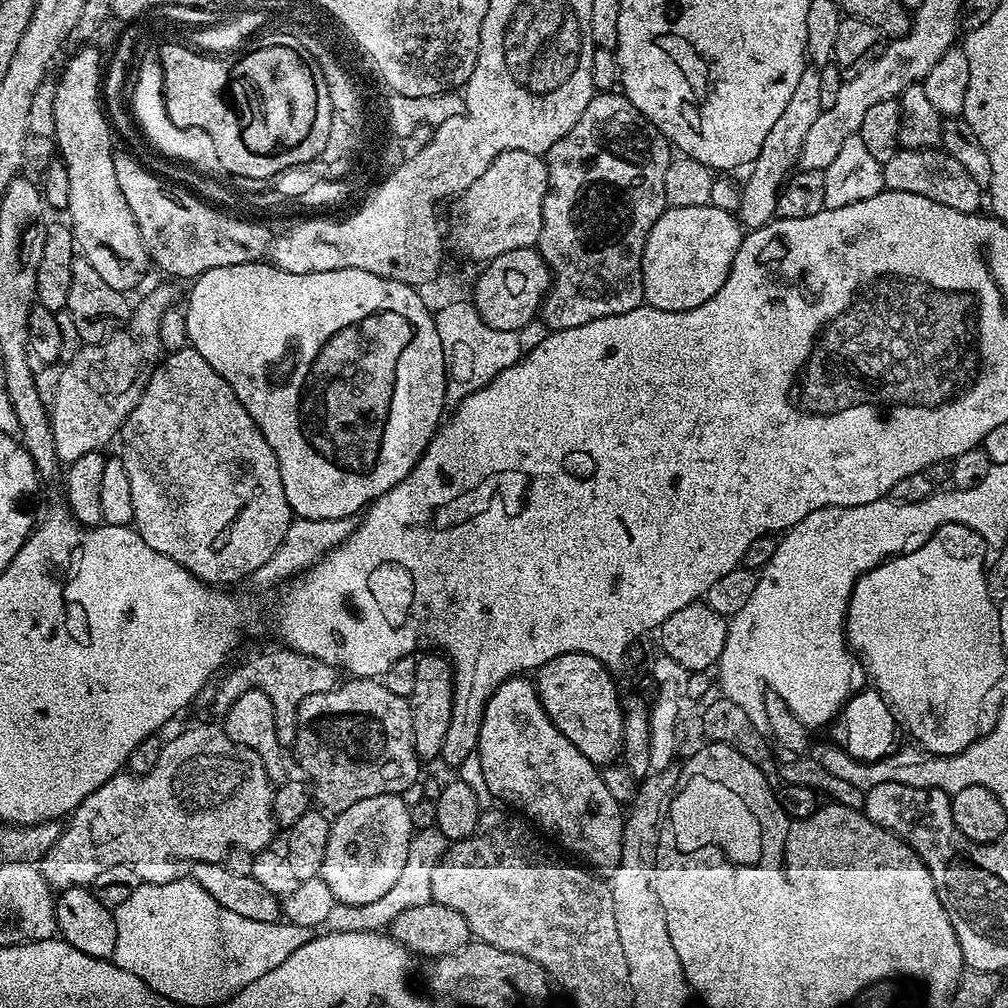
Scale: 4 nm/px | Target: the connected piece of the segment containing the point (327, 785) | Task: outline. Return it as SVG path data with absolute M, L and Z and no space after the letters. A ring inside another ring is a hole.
M348 678L322 694L302 698L296 715L296 760L304 767L310 796L328 814L337 814L364 798L401 795L420 776L422 761L414 750L412 715L405 697L390 694L376 678Z

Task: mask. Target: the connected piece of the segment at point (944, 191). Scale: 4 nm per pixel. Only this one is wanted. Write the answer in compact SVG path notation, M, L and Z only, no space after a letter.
M939 147L900 148L890 159L883 161L883 165L884 187L889 192L922 194L922 198L930 198L930 202L945 204L959 212L980 212L980 203L983 200L985 203L982 186L974 182L974 178L966 174L965 168Z

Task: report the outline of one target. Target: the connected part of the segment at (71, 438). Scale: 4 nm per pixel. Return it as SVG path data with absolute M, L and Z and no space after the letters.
M156 288L140 305L131 309L128 323L120 329L119 332L108 337L106 340L100 341L98 344L84 344L77 347L75 351L67 357L68 365L63 369L59 369L58 375L54 381L54 387L56 389L52 392L52 400L50 396L50 419L52 422L52 433L54 434L54 455L57 461L63 462L65 465L73 464L78 458L82 458L82 454L90 454L91 452L99 452L107 449L107 444L113 443L114 437L119 433L121 426L126 422L126 418L130 414L130 410L134 410L134 406L139 402L140 396L146 390L146 386L150 382L152 372L156 369L157 364L162 359L162 349L160 346L160 339L158 338L158 322L162 322L162 314L170 306L170 300L168 300L168 292L164 288Z

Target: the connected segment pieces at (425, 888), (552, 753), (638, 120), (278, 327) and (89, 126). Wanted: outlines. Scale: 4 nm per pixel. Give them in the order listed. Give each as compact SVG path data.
M432 827L417 831L409 846L409 857L402 869L401 877L386 894L376 902L366 905L346 905L337 903L330 914L326 925L330 932L384 932L402 914L402 910L410 910L412 906L426 906L433 903L430 890L430 874L434 874L434 866L444 859L449 851L450 841L440 833L439 828Z
M523 675L514 676L511 680L503 680L498 690L494 690L494 694L484 707L476 752L490 794L499 803L501 800L504 804L513 804L514 807L521 808L516 810L525 817L532 816L531 823L545 837L553 836L566 851L581 856L576 858L583 861L589 869L600 874L610 874L620 865L625 818L622 804L607 790L606 782L603 781L603 771L592 764L590 758L586 758L586 754L582 754L582 750L578 750L578 746L574 746L574 742L570 742L570 738L562 734L562 730L558 730L558 726L554 726L538 698L536 685L531 679Z
M619 91L601 92L593 95L590 106L582 110L582 118L574 122L574 126L546 153L548 165L548 193L542 206L542 230L538 241L540 257L548 264L552 272L552 283L548 289L544 303L540 305L539 319L544 319L545 329L561 332L574 326L586 326L586 322L606 318L614 314L626 314L630 310L644 304L644 291L642 290L642 254L646 250L646 238L658 222L658 218L668 207L666 202L666 166L670 166L674 149L667 138L634 107Z
M271 262L239 264L238 266L218 266L214 270L206 270L202 275L195 277L191 281L191 284L192 289L188 292L188 304L186 303L186 307L184 308L189 345L195 352L202 354L202 358L206 358L206 362L210 362L210 366L214 366L214 370L218 370L218 374L222 374L222 378L226 378L226 382L230 382L234 394L238 394L238 402L242 402L242 406L246 406L250 418L254 418L258 430L262 430L262 438L266 438L266 442L270 442L270 450L274 450L274 454L278 458L278 470L282 474L282 490L286 490L286 502L290 502L293 513L297 517L302 519L342 519L347 516L355 516L363 513L364 509L373 500L377 500L379 496L386 494L386 490L398 486L398 482L402 482L402 478L406 478L406 474L410 474L410 470L416 465L418 458L426 450L426 446L431 442L436 429L442 423L442 417L446 412L444 395L446 394L446 382L448 381L448 375L444 369L442 341L438 339L438 330L436 329L436 317L430 311L430 308L428 312L423 298L416 293L419 291L413 285L403 284L397 280L382 278L378 274L370 274L366 270L354 270L353 268L347 268L346 270L322 270L314 274L290 274L286 270L277 268Z
M81 47L69 58L64 73L56 80L56 150L59 159L64 161L66 174L70 174L70 202L66 215L79 255L94 266L96 273L106 281L106 286L114 286L114 290L128 294L147 274L150 261L138 222L134 222L134 214L130 214L130 206L126 206L126 198L122 198L118 178L114 178L114 129L101 100L100 57L99 48Z

